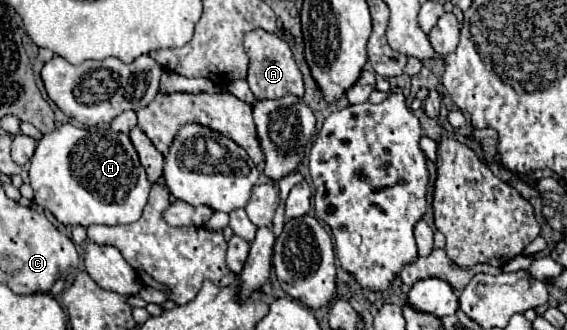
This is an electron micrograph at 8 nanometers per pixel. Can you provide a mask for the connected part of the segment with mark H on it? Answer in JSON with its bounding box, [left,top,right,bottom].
[30,124,150,226]

